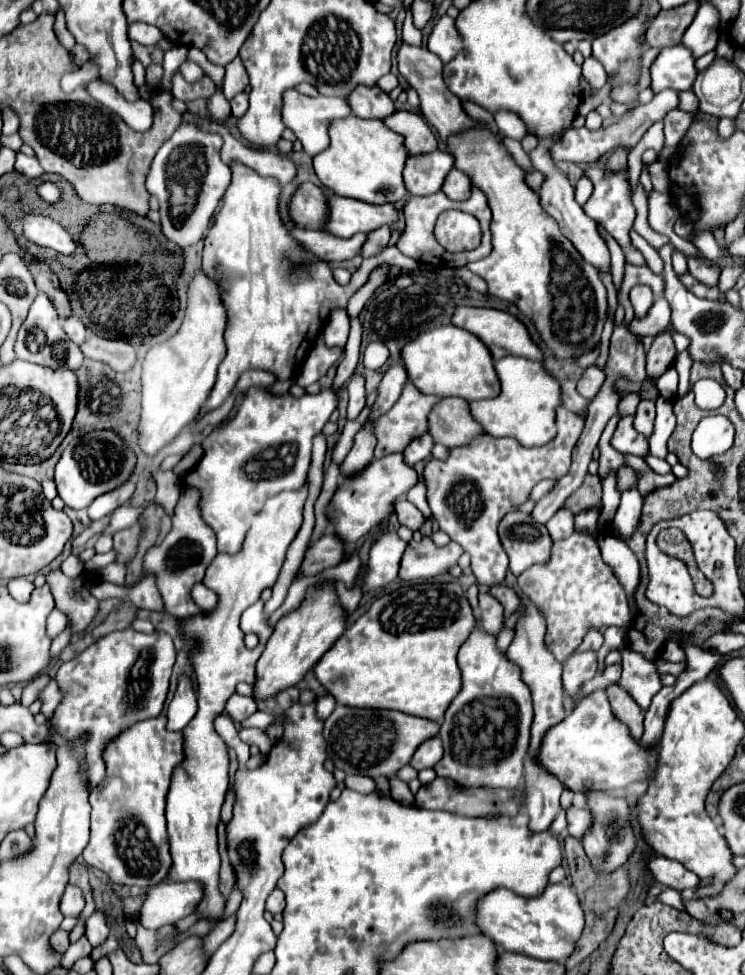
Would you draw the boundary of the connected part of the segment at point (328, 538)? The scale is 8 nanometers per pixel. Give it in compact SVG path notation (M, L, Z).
M323 535L319 541L313 541L305 553L301 567L295 573L295 579L317 575L323 569L335 567L341 561L343 549L345 549L345 545L337 543L337 539L333 539L333 535Z

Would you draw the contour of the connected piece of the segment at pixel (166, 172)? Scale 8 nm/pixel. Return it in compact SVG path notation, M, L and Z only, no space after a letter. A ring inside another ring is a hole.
M181 123L179 129L157 151L151 171L147 175L147 191L159 199L159 215L163 235L177 243L179 249L187 249L203 239L213 223L213 215L223 199L229 183L231 169L219 159L223 139L199 131L195 125Z

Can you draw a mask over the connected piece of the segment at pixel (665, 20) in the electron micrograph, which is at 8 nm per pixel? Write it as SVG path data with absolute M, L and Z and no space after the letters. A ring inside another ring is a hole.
M691 1L691 3L685 3L681 7L661 11L653 19L653 23L649 25L649 29L645 33L647 45L649 47L659 47L659 49L679 45L685 29L693 21L697 9L699 9L699 3L697 1Z

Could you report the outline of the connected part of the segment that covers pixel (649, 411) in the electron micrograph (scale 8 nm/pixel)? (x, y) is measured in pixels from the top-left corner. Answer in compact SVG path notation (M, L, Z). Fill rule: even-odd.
M645 399L639 403L635 413L635 429L643 435L651 435L653 431L653 419L655 419L655 399Z

